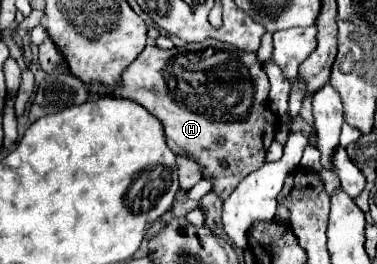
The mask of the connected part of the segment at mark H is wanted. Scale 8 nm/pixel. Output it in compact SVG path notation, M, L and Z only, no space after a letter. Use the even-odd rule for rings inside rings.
M218 39L188 43L184 45L184 49L158 49L156 45L146 45L136 63L132 63L132 67L124 71L124 81L120 83L116 93L120 97L142 103L156 119L160 119L166 129L168 147L176 155L184 155L202 165L204 179L212 183L212 193L222 199L226 199L236 189L236 183L240 183L240 179L266 163L266 149L276 139L278 119L268 107L270 81L258 61L258 55L240 51L230 43L220 43ZM222 161L226 161L228 167L224 167Z

